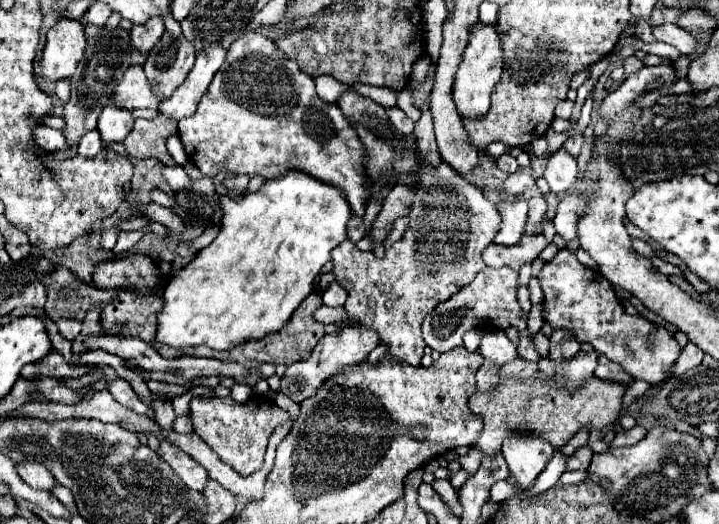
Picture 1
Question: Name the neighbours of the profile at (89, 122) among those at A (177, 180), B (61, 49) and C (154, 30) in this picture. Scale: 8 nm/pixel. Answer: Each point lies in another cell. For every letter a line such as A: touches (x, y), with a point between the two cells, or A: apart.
A: apart
B: touches (81, 57)
C: touches (131, 41)

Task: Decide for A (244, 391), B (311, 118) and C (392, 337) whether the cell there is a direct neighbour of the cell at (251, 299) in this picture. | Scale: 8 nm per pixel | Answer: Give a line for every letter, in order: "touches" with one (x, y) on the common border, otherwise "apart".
A: apart
B: touches (319, 180)
C: touches (335, 247)

